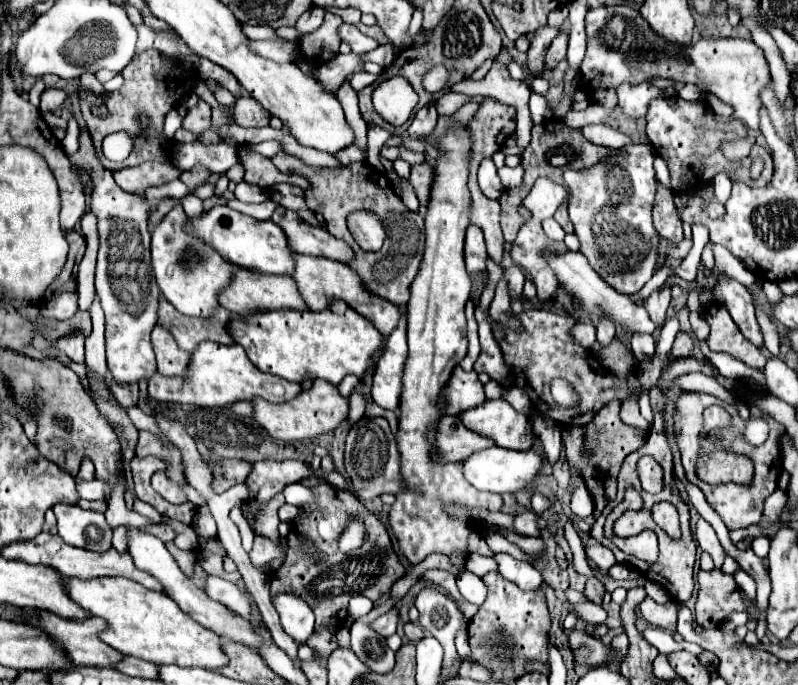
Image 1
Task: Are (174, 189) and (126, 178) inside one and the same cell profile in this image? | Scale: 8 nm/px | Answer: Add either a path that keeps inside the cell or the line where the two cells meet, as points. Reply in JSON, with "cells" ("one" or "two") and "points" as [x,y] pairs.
{"cells":"two","points":[[145,199],[145,192],[148,190],[148,188],[162,186],[167,182],[171,182],[179,178]]}

